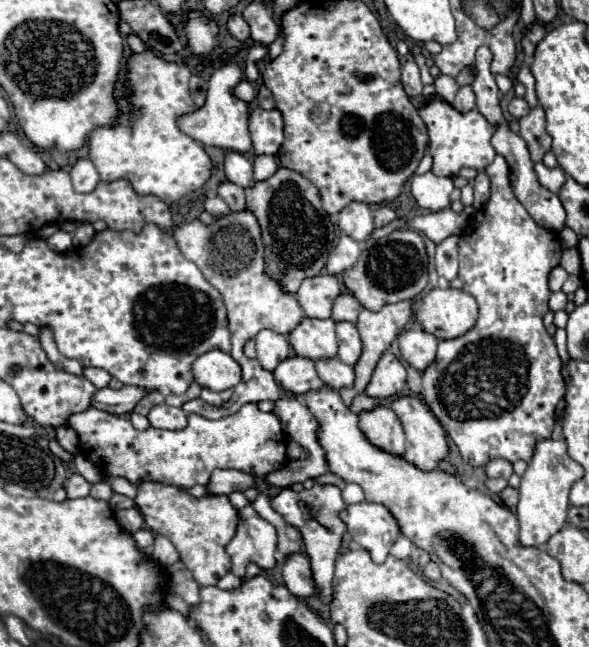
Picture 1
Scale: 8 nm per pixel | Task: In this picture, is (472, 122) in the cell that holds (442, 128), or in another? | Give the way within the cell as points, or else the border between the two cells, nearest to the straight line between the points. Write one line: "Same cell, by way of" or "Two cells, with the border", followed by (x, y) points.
Same cell, by way of (451, 133)

